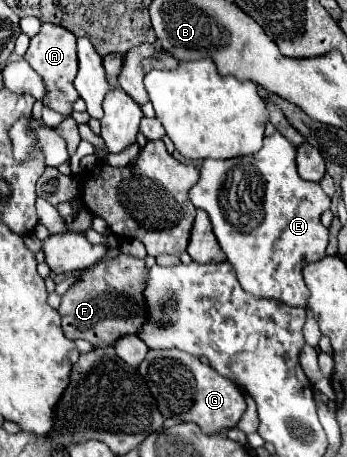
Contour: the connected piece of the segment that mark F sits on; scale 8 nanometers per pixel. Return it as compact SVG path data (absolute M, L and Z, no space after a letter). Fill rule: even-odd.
M120 253L114 259L106 259L84 269L78 281L62 295L60 317L62 331L68 339L86 339L94 347L114 345L122 335L138 335L140 327L148 319L148 309L144 301L144 285L148 281L148 267L144 261ZM106 273L106 277L102 275ZM102 277L104 289L102 291Z

